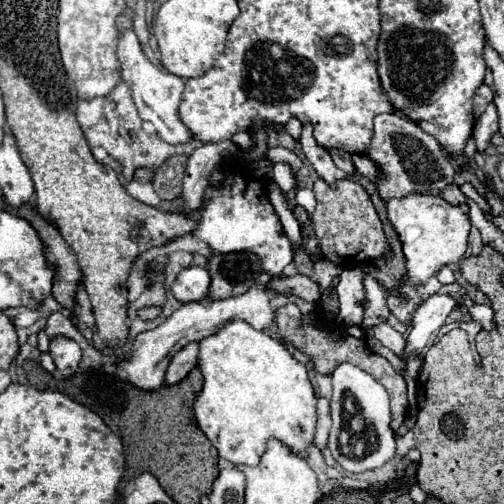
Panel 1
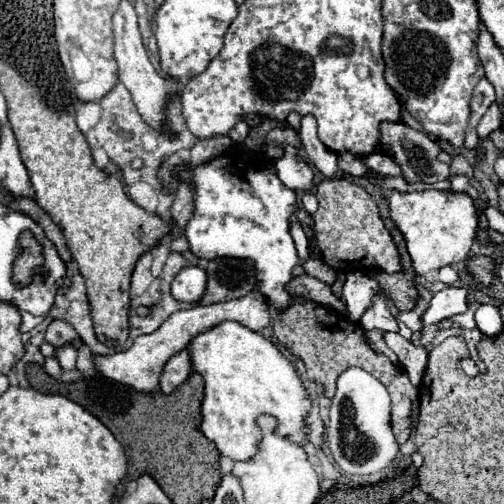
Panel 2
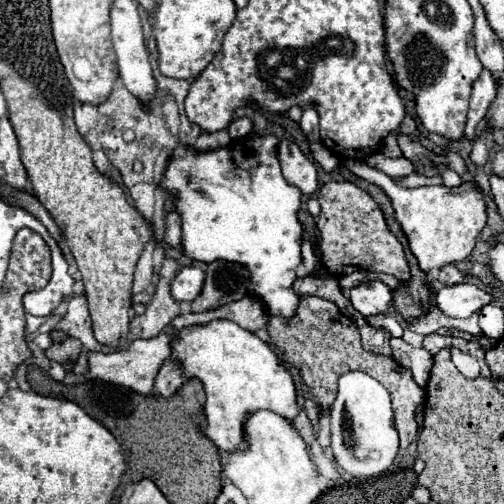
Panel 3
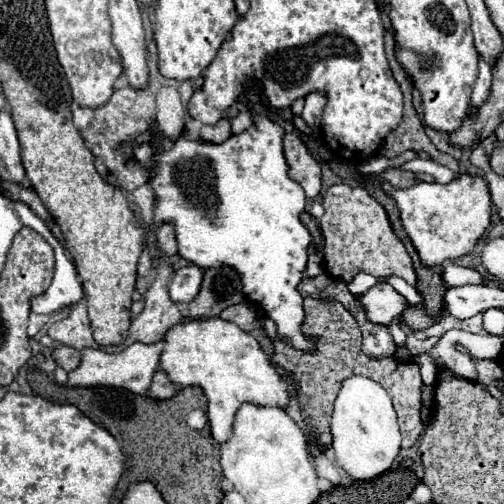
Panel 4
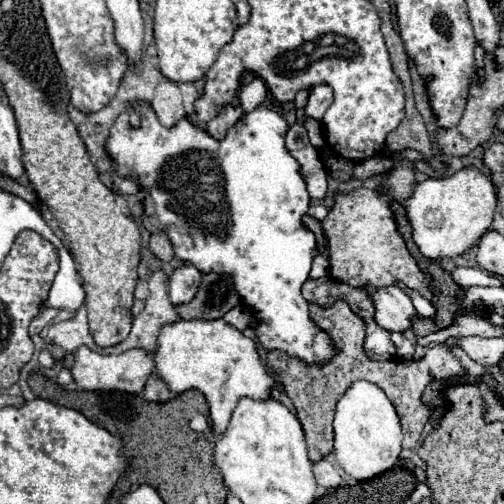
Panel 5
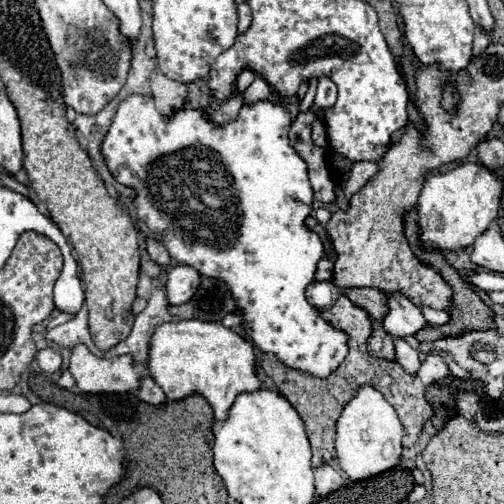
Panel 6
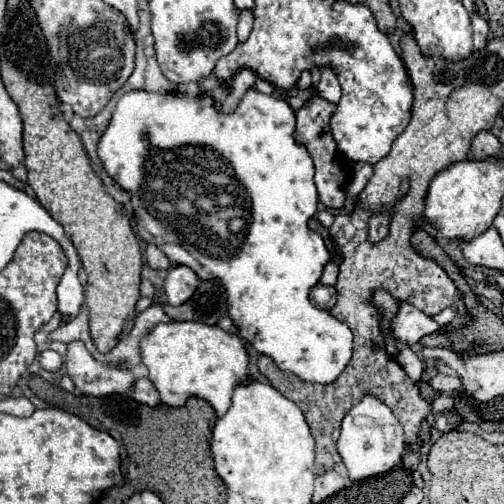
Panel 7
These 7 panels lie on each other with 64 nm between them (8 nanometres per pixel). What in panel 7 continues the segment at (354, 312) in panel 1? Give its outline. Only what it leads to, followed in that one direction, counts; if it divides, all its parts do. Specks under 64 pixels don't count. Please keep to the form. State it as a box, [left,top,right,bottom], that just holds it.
[390,302,446,346]

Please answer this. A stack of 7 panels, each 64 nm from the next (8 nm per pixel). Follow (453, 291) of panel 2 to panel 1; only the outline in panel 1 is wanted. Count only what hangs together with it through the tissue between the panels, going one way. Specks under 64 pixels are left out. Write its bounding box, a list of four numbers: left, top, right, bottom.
[406,292,458,356]

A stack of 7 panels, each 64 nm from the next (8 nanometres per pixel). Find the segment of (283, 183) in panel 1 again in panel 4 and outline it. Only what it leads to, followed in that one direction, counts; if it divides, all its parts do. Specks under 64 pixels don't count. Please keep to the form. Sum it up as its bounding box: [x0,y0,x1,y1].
[284,130,322,198]

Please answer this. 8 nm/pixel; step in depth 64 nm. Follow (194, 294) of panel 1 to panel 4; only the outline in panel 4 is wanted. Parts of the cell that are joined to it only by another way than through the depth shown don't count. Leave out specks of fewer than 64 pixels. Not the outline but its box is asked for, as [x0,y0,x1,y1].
[170,264,202,302]

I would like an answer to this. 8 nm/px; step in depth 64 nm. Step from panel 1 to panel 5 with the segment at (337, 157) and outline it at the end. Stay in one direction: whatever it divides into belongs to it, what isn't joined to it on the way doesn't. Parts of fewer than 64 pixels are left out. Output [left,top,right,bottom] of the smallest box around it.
[406,166,496,258]

